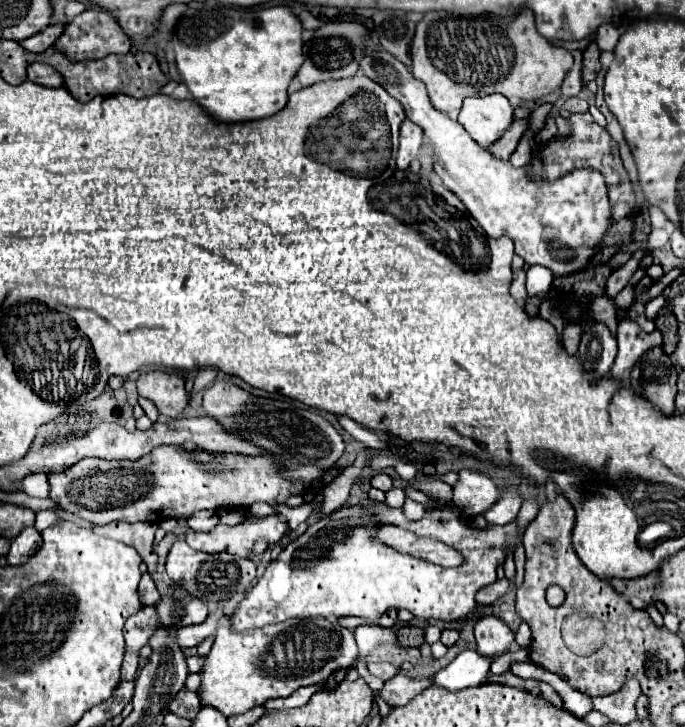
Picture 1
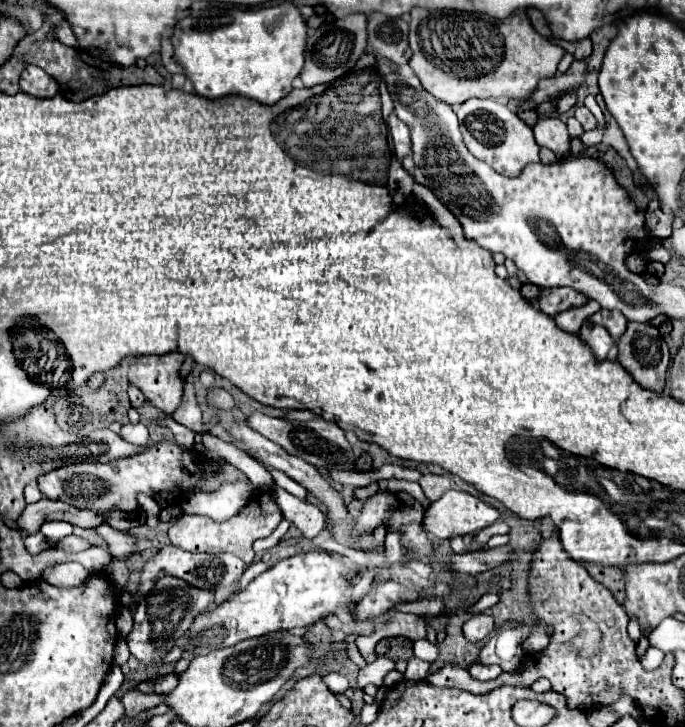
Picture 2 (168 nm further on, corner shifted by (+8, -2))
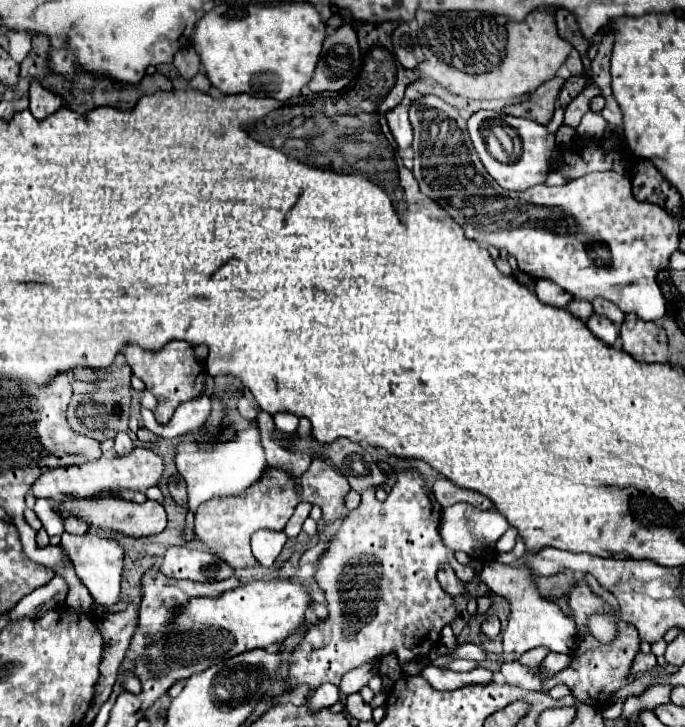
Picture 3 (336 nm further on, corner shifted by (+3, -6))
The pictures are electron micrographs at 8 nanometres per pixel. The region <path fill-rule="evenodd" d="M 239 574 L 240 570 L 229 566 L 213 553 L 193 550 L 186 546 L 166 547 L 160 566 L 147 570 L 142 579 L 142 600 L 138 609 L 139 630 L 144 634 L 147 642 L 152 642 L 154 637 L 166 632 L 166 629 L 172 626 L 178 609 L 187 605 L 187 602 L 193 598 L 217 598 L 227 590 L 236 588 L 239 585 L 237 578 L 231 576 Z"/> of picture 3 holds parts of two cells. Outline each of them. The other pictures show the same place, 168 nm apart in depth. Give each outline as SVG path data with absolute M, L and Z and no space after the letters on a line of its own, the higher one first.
M177 545L166 547L157 569L167 578L201 583L220 582L240 574L240 570L229 566L213 553Z
M154 567L147 570L142 579L142 600L140 602L138 626L139 630L144 634L147 642L152 642L153 638L166 632L166 629L172 626L174 618L178 613L178 609L187 605L193 598L213 597L217 598L220 594L227 592L232 588L236 588L237 578L229 578L215 583L201 583L192 580L173 579L161 574Z

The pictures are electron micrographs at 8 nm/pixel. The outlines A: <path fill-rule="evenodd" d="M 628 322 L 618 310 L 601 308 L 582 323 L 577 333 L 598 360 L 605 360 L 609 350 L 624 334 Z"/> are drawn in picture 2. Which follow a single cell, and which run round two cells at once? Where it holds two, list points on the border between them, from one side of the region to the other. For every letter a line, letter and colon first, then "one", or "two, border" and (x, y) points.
A: two, border (587, 320), (603, 325), (615, 342)

